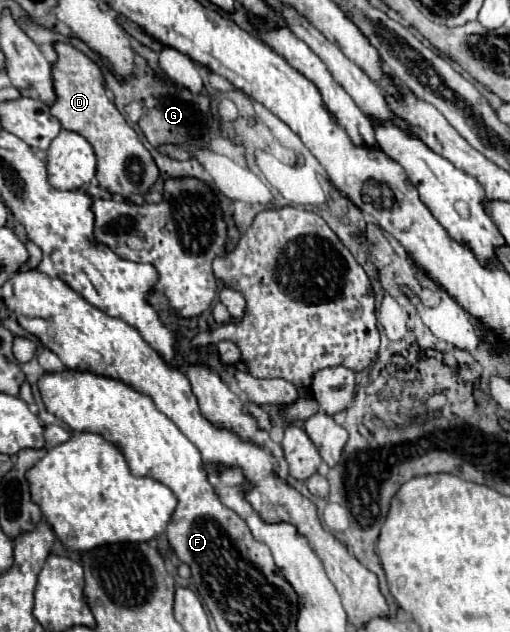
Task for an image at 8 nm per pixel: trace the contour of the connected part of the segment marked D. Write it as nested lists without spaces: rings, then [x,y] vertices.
[[[57,43],[55,51],[59,55],[57,63],[53,65],[57,101],[51,107],[51,115],[59,119],[63,129],[75,131],[91,143],[97,155],[99,187],[103,187],[111,195],[121,195],[127,201],[131,195],[147,195],[159,177],[159,167],[155,165],[145,145],[139,141],[135,129],[127,125],[125,117],[107,97],[105,81],[99,67],[71,45]]]

